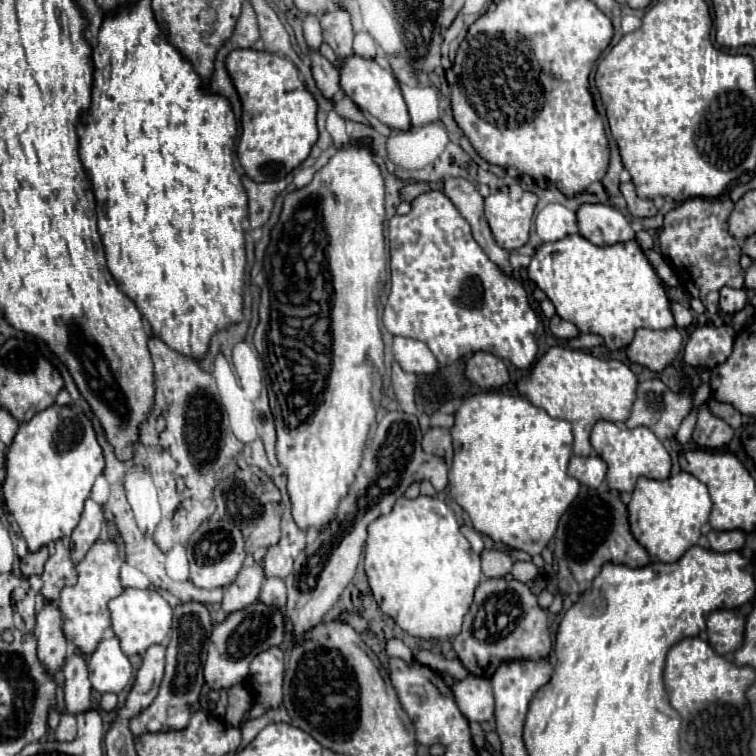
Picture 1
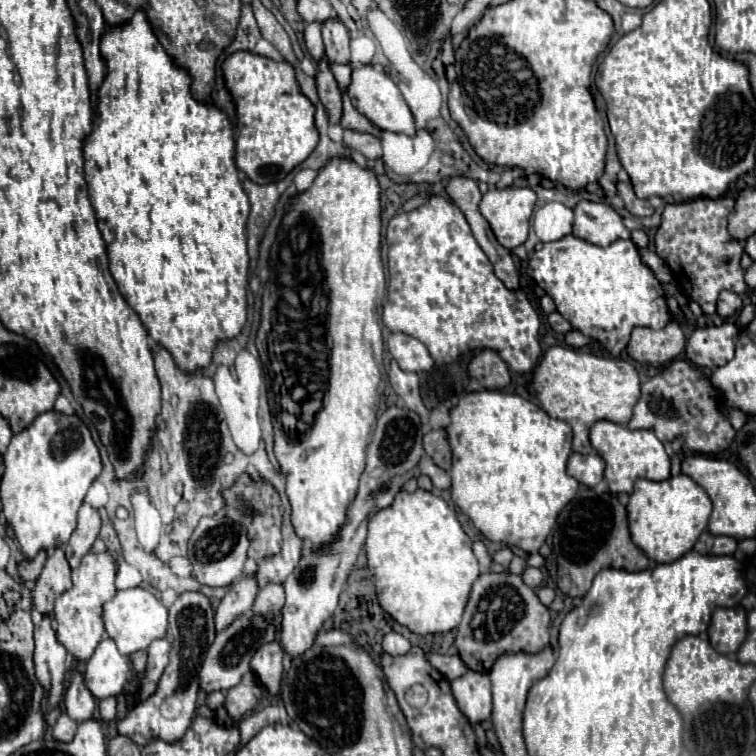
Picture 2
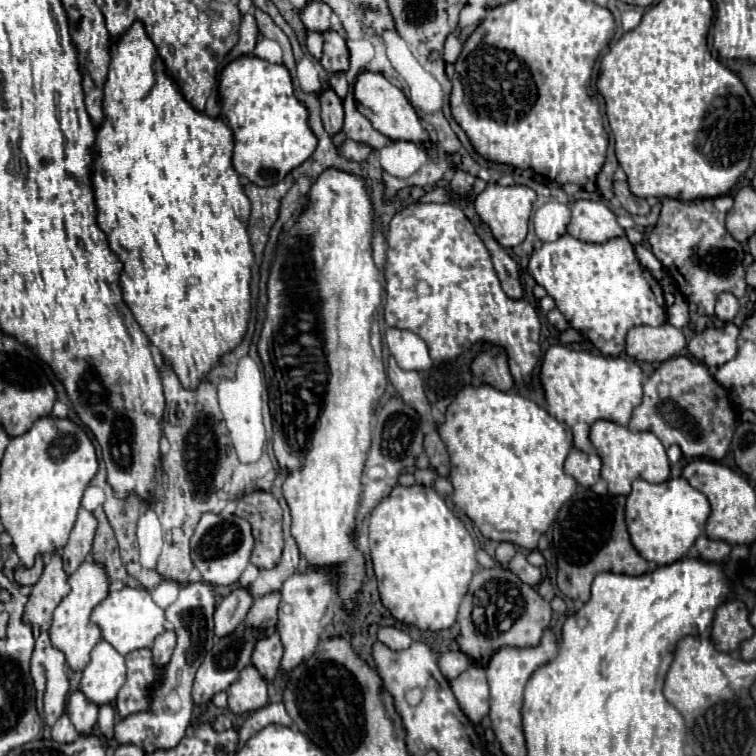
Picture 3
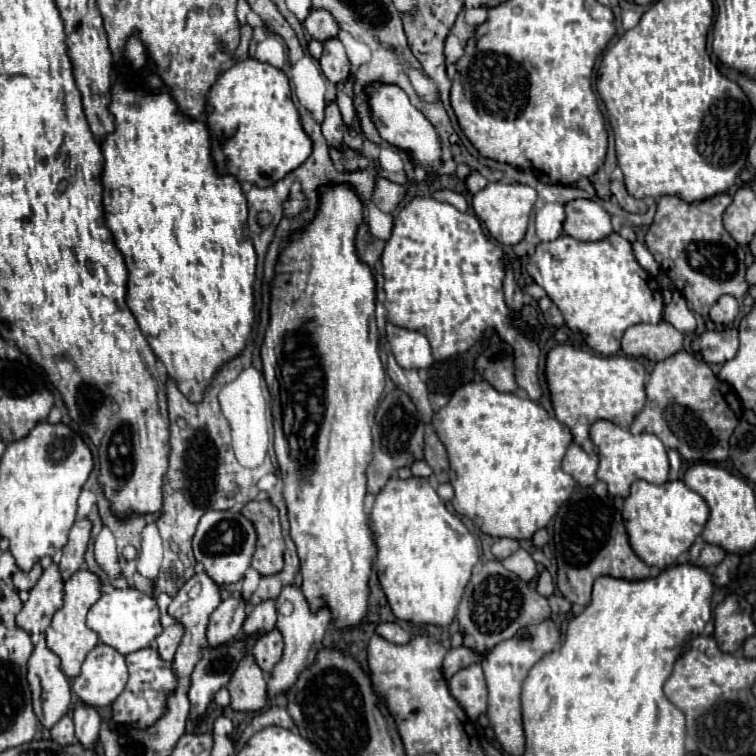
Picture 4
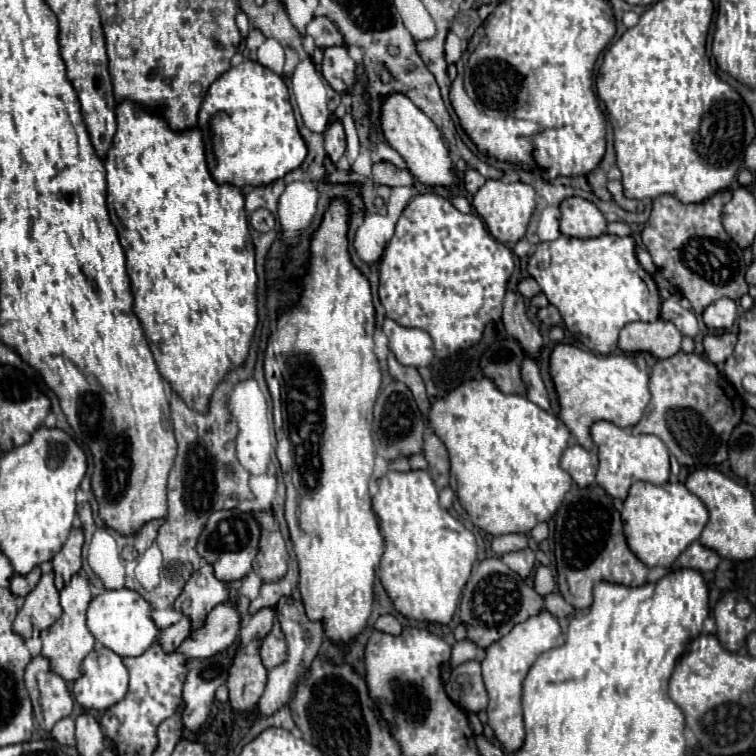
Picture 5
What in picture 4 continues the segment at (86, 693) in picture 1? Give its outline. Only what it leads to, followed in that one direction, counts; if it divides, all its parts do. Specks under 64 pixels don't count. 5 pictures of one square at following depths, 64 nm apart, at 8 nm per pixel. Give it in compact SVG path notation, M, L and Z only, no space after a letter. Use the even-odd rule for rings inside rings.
M82 702L74 708L72 720L76 724L76 738L78 742L88 748L96 750L98 736L100 736L100 716L92 706L84 706Z

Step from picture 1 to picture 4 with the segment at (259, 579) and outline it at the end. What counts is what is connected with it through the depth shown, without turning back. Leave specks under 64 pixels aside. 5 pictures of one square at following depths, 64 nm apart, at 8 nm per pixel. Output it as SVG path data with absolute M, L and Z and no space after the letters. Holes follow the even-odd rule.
M230 596L210 614L206 640L210 648L218 648L236 638L246 618L246 604L240 596Z

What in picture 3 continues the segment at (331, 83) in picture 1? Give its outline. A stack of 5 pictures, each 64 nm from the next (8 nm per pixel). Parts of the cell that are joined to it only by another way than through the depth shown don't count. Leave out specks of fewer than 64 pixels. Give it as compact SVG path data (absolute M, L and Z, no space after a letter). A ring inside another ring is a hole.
M330 88L320 96L322 104L322 124L324 130L330 136L336 136L342 130L344 124L344 110L342 110L342 100L336 96L336 92Z

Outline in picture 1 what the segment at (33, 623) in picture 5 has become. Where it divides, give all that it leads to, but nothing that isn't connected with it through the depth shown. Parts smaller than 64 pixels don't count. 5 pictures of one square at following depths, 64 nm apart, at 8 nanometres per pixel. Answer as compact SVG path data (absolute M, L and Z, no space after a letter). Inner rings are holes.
M62 540L56 542L56 552L48 558L40 578L44 582L40 594L44 596L44 602L50 604L60 596L60 590L64 586L76 584L76 568L70 560L70 550Z

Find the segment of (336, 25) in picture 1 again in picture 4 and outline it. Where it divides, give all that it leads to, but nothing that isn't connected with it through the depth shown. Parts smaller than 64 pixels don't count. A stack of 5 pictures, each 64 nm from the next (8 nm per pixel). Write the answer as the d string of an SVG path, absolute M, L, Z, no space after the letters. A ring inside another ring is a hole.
M330 38L328 42L324 42L324 54L320 58L320 68L332 84L340 84L348 80L350 60L338 38Z

